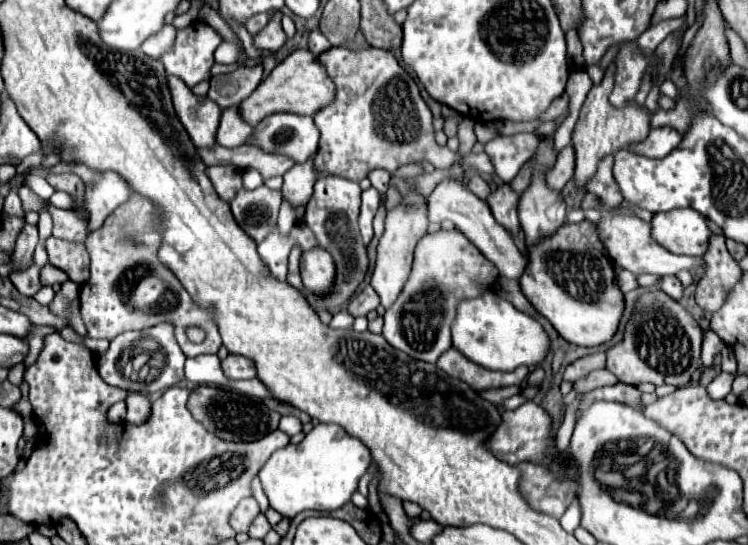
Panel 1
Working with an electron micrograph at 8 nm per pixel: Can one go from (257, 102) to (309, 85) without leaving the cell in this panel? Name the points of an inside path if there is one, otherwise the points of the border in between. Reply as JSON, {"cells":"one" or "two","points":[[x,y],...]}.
{"cells":"one","points":[[284,89]]}

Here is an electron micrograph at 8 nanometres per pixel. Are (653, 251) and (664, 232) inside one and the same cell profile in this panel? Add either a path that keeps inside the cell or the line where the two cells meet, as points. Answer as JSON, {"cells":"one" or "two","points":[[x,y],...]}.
{"cells":"two","points":[[651,222],[653,236],[656,238],[656,241],[660,242],[662,247],[669,249],[676,255],[702,258]]}

